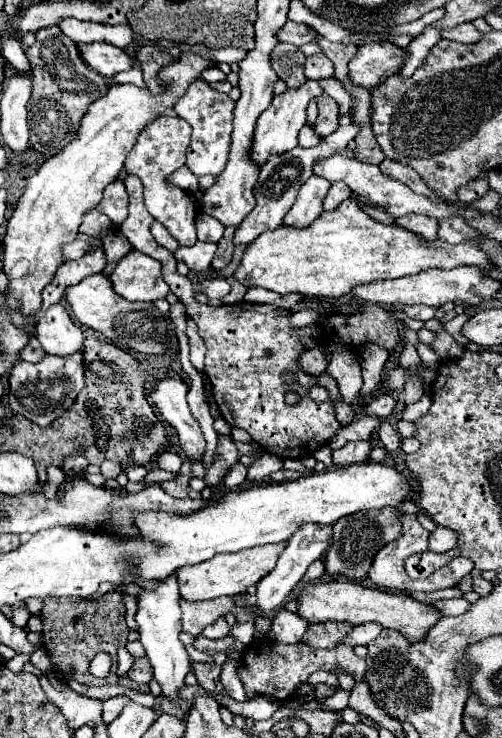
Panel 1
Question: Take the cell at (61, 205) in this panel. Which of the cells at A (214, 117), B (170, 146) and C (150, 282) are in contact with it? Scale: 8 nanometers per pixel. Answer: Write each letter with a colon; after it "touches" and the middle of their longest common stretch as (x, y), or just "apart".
A: touches (184, 94)
B: touches (139, 134)
C: apart

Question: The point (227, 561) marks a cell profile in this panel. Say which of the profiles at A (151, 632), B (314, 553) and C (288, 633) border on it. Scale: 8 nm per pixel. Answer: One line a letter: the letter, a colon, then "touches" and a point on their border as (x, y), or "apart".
A: touches (178, 585)
B: touches (274, 566)
C: apart

